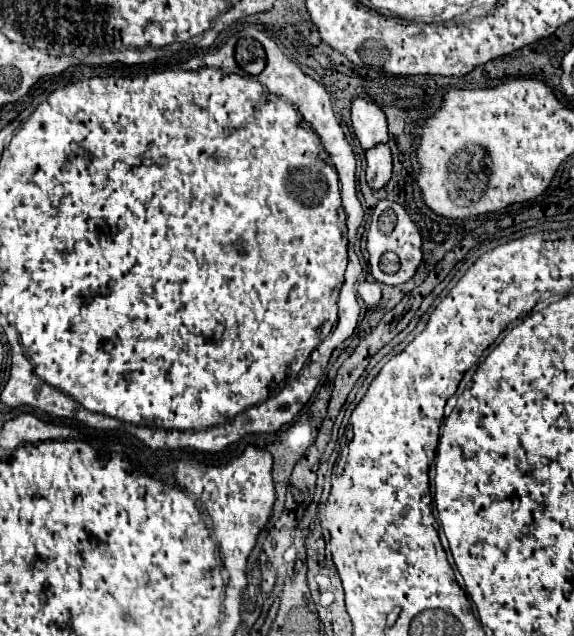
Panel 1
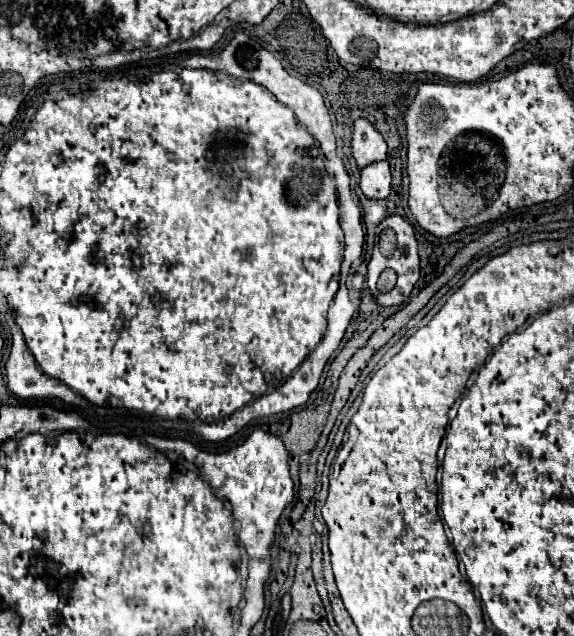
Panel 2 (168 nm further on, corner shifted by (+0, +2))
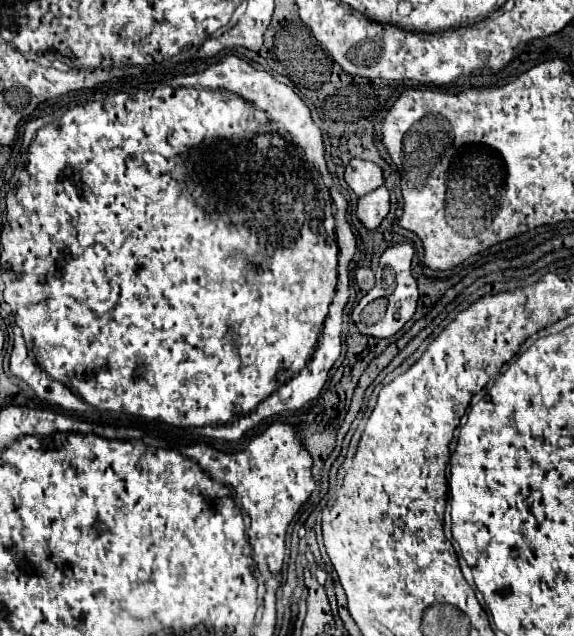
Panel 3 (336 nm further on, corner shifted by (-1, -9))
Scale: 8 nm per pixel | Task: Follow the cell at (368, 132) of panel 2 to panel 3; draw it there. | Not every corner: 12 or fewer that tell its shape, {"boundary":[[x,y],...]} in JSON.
{"boundary":[[353,159],[345,183],[357,197],[383,185],[383,171]]}

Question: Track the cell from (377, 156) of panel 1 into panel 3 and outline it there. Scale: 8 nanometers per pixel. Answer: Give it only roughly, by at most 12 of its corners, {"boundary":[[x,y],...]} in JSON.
{"boundary":[[375,189],[357,201],[357,219],[377,229],[389,213],[389,191]]}

